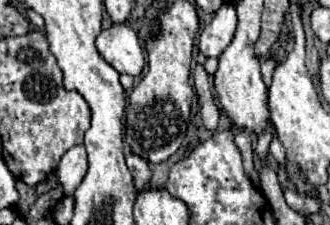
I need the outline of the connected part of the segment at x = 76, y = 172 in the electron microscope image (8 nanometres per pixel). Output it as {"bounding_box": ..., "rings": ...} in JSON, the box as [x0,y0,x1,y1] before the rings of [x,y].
{"bounding_box":[57,146,87,196],"rings":[[[73,146],[69,148],[59,166],[57,166],[57,174],[59,174],[59,182],[63,186],[65,196],[71,196],[75,192],[75,188],[81,184],[83,176],[87,172],[87,152],[85,146]]]}

